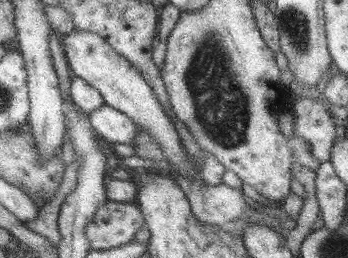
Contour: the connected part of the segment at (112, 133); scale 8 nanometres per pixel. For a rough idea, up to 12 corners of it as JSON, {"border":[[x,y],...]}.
{"border":[[103,104],[86,116],[94,131],[111,145],[128,144],[133,120]]}

